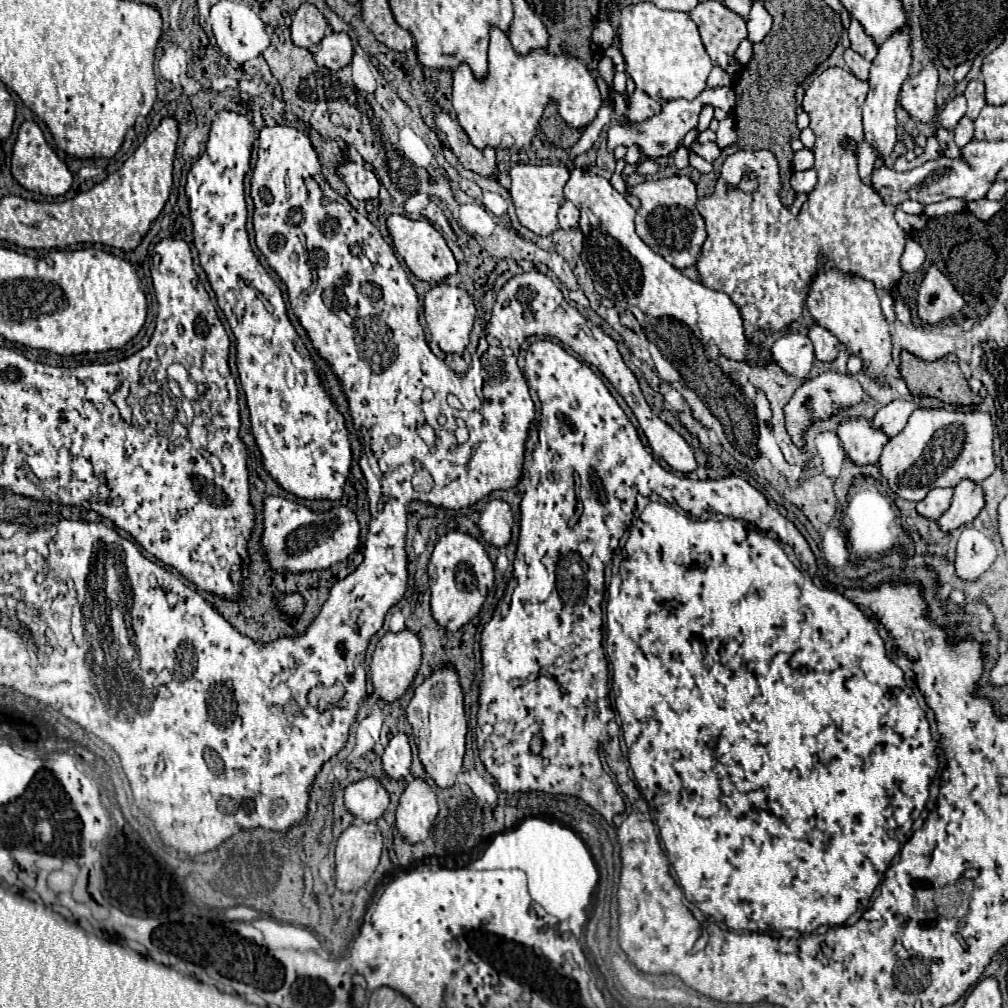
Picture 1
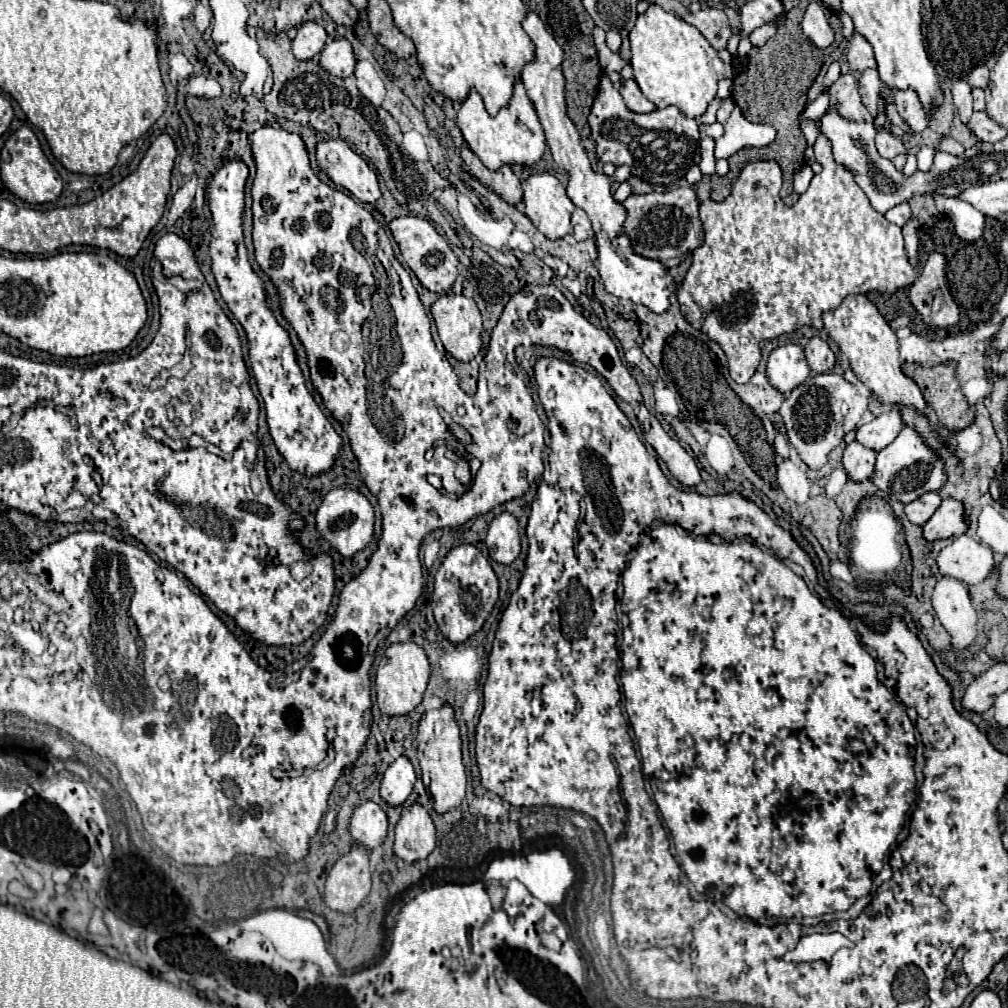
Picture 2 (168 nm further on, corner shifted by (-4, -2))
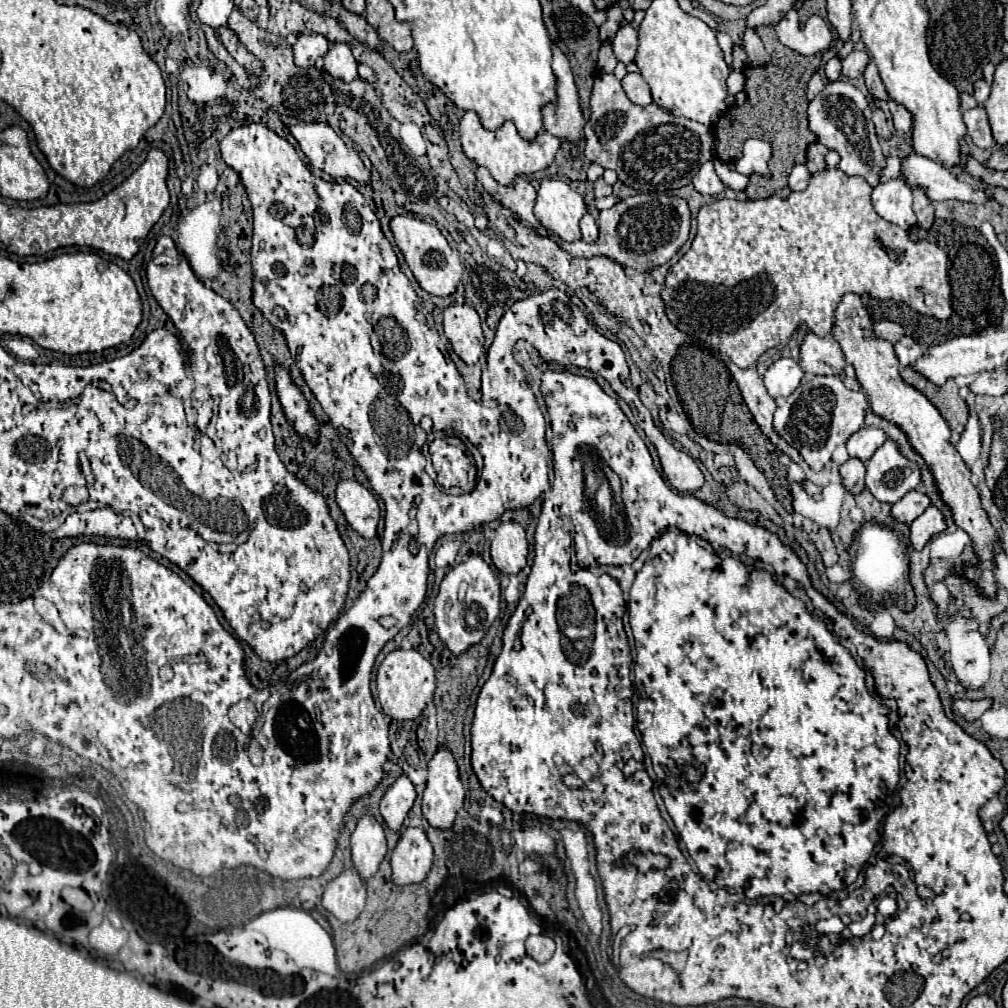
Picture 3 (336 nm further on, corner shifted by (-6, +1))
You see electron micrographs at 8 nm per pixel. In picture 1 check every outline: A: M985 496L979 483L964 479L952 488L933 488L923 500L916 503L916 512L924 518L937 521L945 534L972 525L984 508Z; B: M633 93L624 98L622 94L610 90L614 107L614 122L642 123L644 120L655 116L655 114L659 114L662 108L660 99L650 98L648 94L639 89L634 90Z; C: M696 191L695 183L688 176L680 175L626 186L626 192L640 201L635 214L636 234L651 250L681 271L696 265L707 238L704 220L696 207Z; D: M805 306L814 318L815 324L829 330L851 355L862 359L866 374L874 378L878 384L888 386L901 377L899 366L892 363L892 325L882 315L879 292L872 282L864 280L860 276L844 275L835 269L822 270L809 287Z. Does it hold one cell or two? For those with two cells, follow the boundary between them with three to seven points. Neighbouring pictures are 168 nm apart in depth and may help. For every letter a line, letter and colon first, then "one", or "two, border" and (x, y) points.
A: two, border (953, 489), (949, 506), (937, 520)
B: one
C: one
D: one

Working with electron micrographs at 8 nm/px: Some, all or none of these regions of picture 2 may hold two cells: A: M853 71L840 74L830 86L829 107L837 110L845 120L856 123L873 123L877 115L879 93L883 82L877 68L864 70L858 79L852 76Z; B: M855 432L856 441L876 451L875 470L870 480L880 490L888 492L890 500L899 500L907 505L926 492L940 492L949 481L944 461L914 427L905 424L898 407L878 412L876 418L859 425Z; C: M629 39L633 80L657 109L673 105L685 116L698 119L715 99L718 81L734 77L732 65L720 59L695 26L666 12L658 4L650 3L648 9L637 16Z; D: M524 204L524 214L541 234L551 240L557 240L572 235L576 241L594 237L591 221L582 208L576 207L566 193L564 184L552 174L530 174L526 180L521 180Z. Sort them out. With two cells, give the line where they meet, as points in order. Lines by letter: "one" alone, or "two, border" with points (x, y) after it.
A: two, border (858, 79), (859, 96), (873, 118)
B: two, border (906, 424), (899, 434), (877, 453)
C: one
D: two, border (576, 207), (570, 216), (571, 234)

